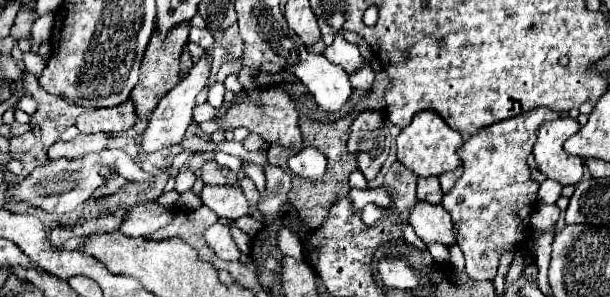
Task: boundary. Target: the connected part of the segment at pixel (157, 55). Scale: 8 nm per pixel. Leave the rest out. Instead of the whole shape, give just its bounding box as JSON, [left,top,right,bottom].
[131,24,189,120]

